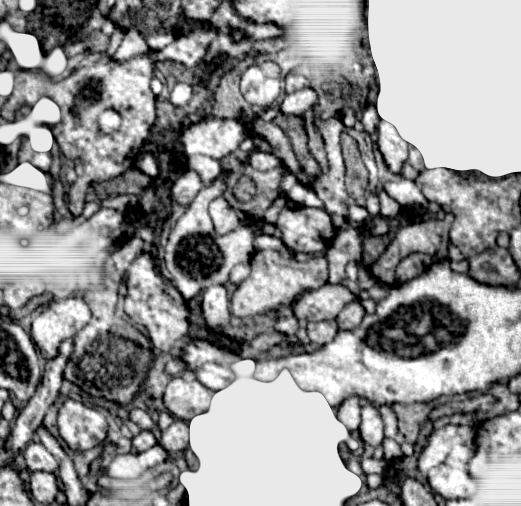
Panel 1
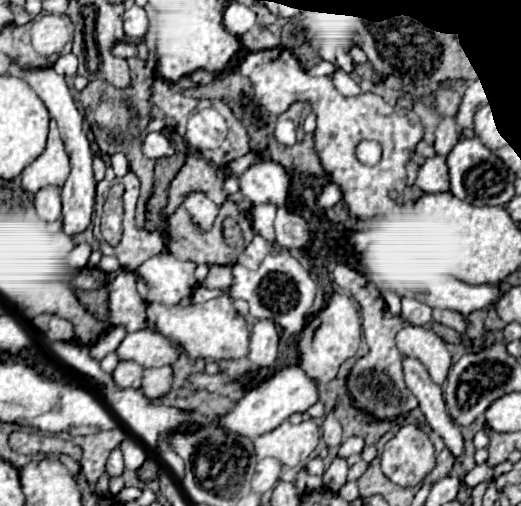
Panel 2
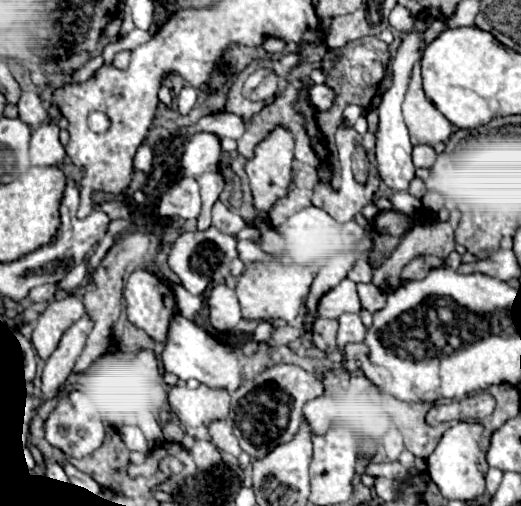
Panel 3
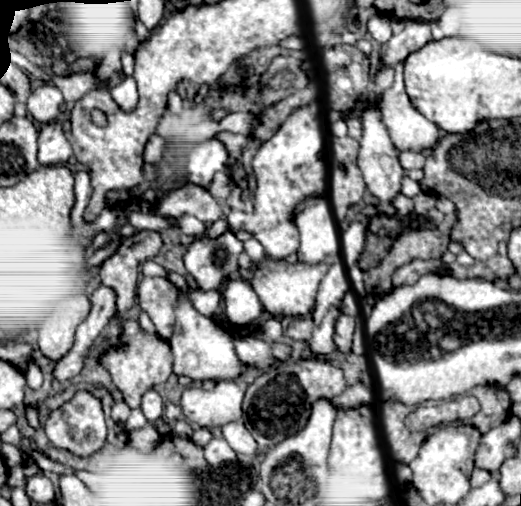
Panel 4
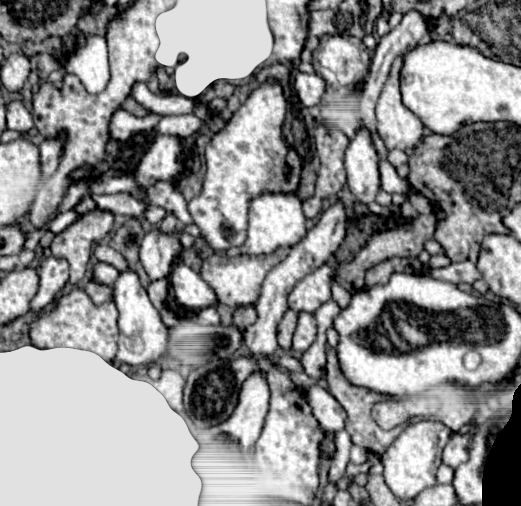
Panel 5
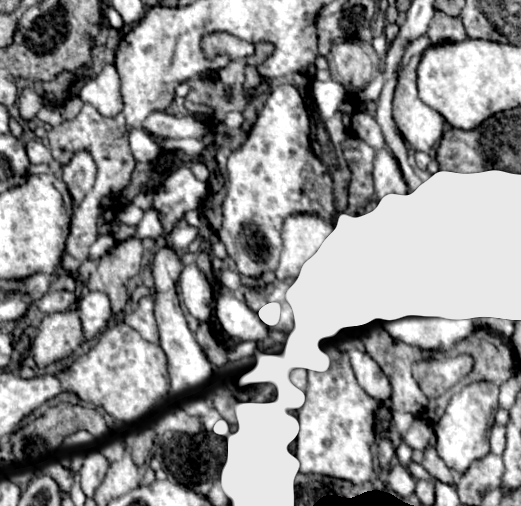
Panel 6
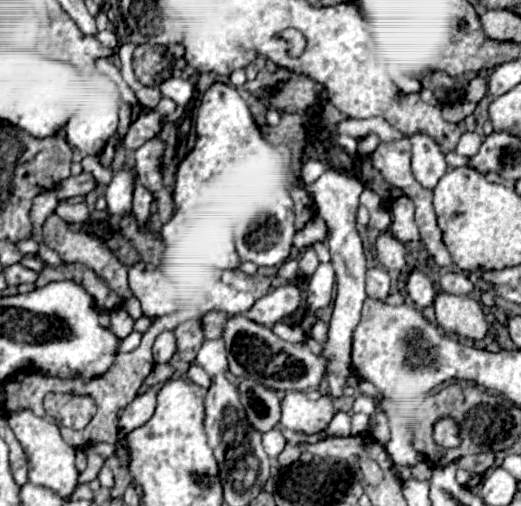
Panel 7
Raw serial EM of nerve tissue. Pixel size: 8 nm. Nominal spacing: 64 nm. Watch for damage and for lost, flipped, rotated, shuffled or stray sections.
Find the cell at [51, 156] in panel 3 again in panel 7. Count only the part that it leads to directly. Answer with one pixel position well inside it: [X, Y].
[468, 144]

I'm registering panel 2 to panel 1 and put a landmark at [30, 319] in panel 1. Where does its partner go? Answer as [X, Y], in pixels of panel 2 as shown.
[452, 345]

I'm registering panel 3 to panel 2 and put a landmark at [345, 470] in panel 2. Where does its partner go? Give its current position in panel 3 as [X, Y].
[141, 434]

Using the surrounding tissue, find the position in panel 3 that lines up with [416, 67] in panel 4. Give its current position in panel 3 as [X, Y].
[435, 63]

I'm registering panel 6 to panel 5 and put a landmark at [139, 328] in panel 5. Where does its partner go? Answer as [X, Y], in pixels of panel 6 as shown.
[187, 367]

